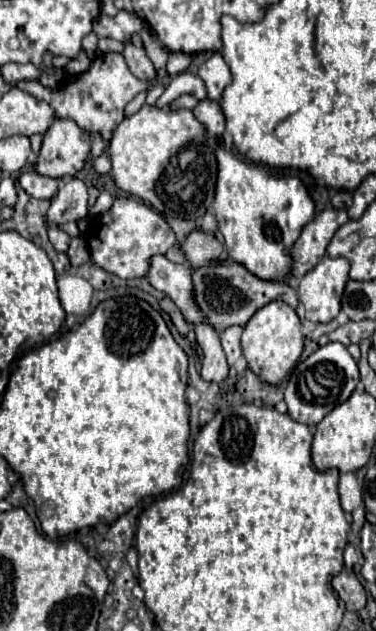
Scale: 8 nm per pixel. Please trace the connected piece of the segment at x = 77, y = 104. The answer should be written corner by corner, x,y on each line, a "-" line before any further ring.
101,53
91,67
85,73
79,75
69,75
65,79
63,85
59,85
57,89
49,89
43,87
41,81
33,79
33,81
17,81
17,87
29,95
33,95
35,99
43,99
47,101
57,119
73,119
83,131
91,133
91,135
101,135
103,141
107,143
113,137
115,127
123,121
125,117
125,107
127,103
141,91
149,89
151,81
143,81
137,79
129,69
127,63
123,59
121,53

